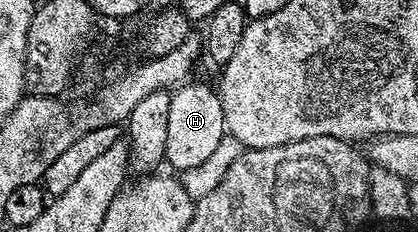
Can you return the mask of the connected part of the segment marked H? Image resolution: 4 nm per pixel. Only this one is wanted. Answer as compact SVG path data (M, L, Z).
M186 82L172 92L171 113L167 125L167 145L163 152L169 158L172 170L182 173L207 161L227 132L220 94L201 83Z

